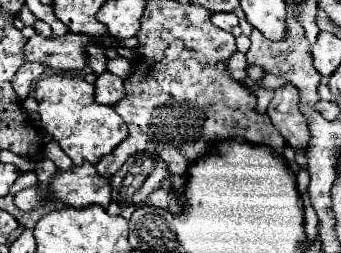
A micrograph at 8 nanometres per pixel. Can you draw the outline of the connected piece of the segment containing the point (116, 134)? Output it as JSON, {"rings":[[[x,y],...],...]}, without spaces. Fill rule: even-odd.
{"rings":[[[53,74],[41,78],[35,84],[33,98],[37,100],[37,112],[41,116],[43,128],[57,140],[73,164],[81,164],[83,160],[97,164],[99,158],[113,152],[113,148],[127,138],[127,124],[123,124],[113,106],[95,102],[93,84],[85,82],[81,76]]]}

